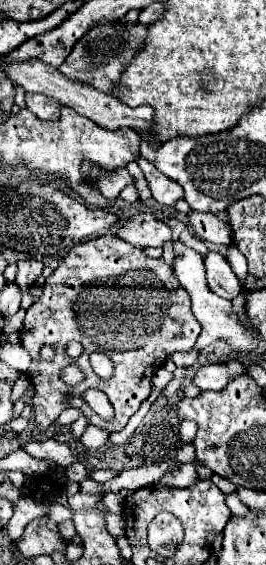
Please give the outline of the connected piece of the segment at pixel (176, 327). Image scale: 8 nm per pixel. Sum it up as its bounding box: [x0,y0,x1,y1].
[21,234,201,432]

